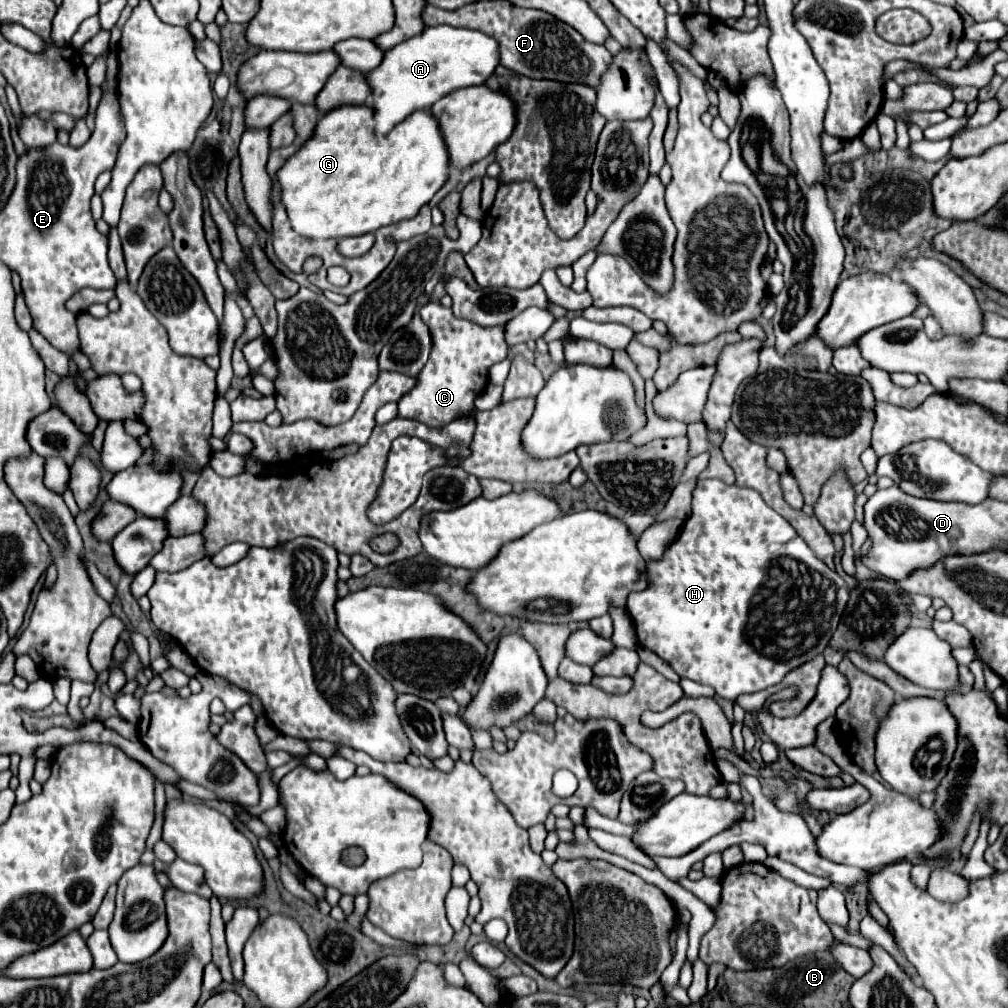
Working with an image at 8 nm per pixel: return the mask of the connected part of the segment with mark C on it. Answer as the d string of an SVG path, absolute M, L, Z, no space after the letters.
M427 303L419 309L421 319L429 325L433 349L427 365L417 375L417 383L409 395L403 395L399 405L399 417L415 419L427 427L445 427L453 419L471 413L475 399L489 385L491 365L507 357L507 343L503 339L503 327L481 327L477 323L467 323L457 319L451 308L441 303Z

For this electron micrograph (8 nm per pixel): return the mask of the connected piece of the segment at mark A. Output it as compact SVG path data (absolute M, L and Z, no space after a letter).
M451 25L425 27L419 35L387 49L381 67L375 67L365 75L365 81L371 87L369 107L373 109L373 133L389 133L407 115L431 107L455 89L483 85L497 67L497 59L499 51L493 37L487 37L475 29Z

